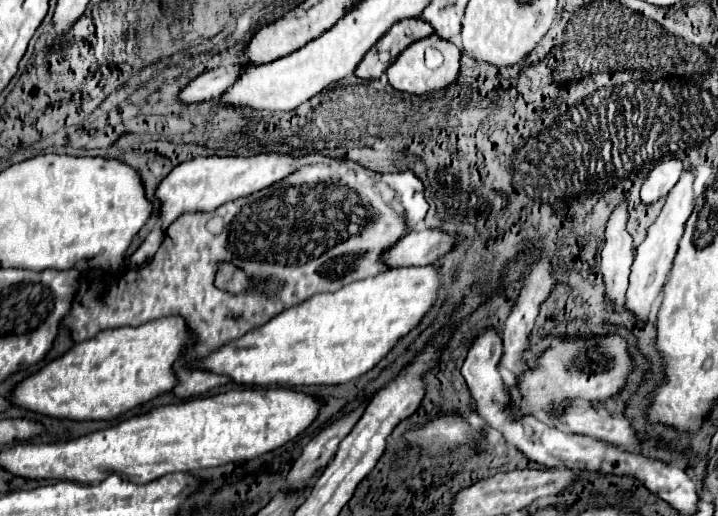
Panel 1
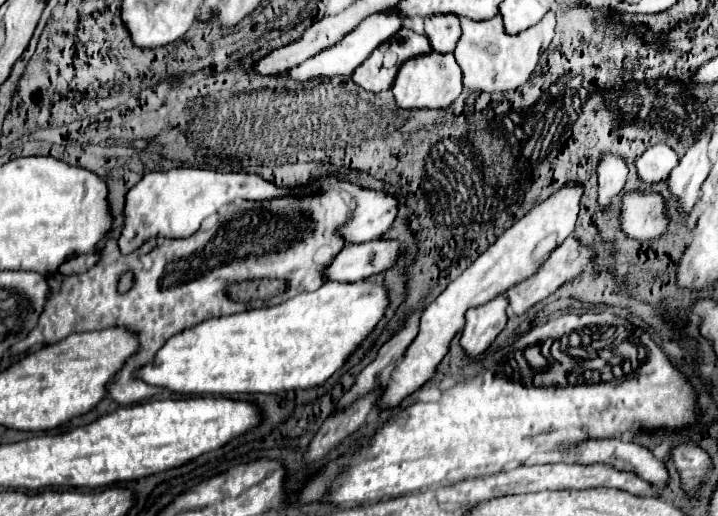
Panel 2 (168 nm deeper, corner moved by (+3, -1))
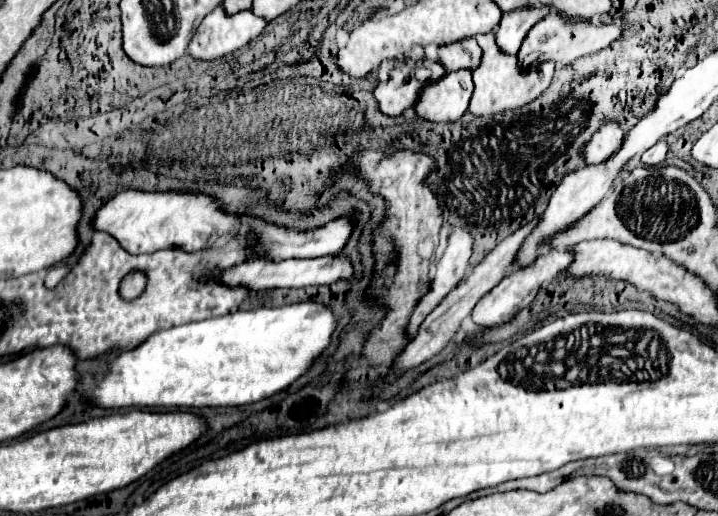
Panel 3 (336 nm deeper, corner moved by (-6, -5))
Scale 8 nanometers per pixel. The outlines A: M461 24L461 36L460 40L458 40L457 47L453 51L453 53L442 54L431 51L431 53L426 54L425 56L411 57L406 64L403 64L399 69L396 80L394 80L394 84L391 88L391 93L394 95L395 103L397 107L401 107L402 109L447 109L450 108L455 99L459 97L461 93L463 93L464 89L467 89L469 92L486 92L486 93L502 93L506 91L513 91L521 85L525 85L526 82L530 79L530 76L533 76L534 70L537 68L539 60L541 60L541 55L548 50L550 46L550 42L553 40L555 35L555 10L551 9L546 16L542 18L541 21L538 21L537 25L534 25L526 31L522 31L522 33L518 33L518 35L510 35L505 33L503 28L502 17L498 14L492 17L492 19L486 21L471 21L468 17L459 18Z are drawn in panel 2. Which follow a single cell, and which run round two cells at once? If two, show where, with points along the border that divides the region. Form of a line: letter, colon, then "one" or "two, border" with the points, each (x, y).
A: two, border (453, 53), (453, 57), (461, 70), (464, 88)

